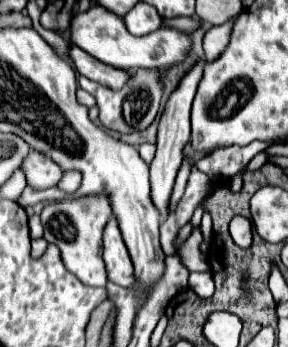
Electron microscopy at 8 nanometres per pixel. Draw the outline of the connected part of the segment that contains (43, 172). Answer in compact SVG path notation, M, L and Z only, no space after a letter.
M36 150L28 154L28 160L24 160L22 168L26 172L28 184L36 190L46 190L56 186L64 174L64 170L50 156L44 156L42 152Z

